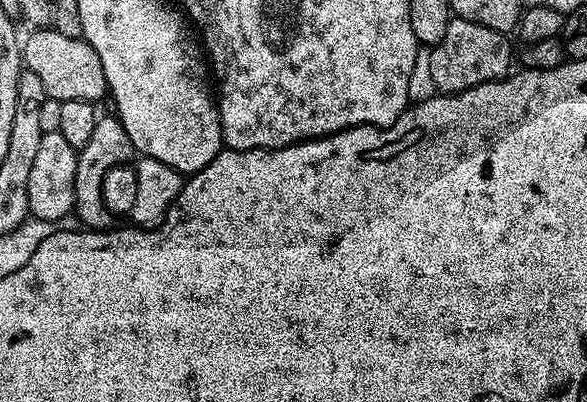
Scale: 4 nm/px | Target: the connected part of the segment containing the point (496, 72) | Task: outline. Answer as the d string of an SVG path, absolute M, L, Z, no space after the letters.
M452 17L442 41L430 50L430 70L437 92L455 93L474 89L474 85L502 79L514 63L514 51L508 44L509 36L502 31L486 29L486 25Z

